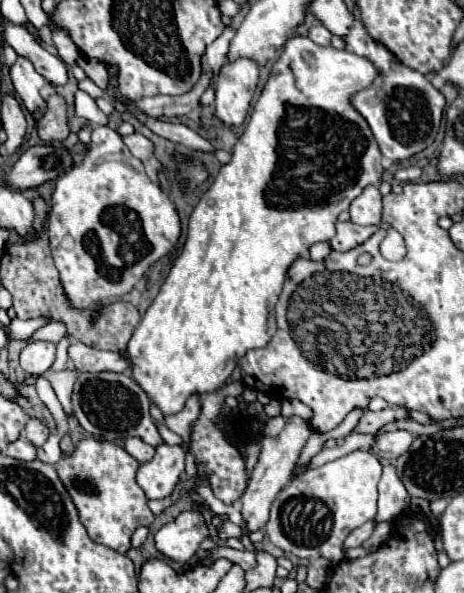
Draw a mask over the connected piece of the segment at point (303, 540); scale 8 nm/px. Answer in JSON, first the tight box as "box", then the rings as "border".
{"box":[266,449,382,563],"border":[[[356,449],[336,461],[296,475],[274,499],[266,523],[268,539],[300,559],[324,557],[330,563],[344,559],[342,543],[350,531],[374,519],[382,465],[372,451]]]}

